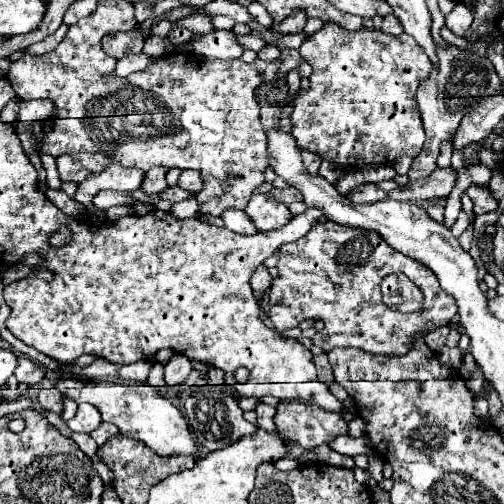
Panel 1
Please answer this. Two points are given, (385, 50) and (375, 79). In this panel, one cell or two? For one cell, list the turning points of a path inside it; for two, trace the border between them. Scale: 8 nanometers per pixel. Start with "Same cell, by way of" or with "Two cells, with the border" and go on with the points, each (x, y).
Same cell, by way of (385, 73)

